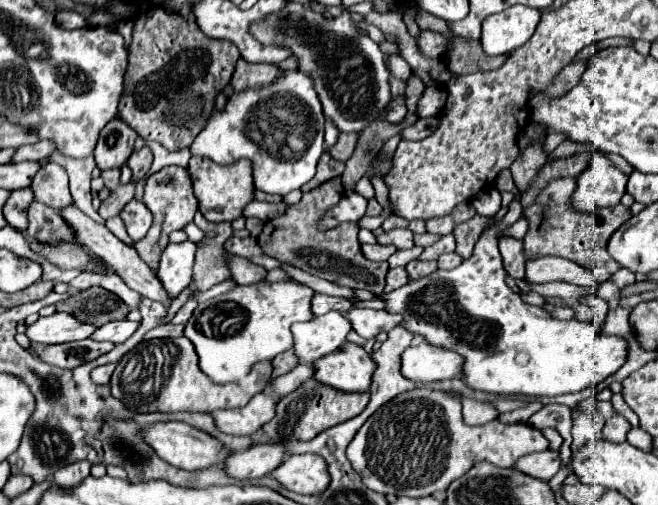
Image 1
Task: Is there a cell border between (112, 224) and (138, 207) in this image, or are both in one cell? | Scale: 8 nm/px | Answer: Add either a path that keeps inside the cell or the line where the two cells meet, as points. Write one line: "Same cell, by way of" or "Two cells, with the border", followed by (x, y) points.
Two cells, with the border (120, 216), (122, 218), (122, 221), (124, 222), (124, 225), (126, 226), (128, 235), (135, 242)

